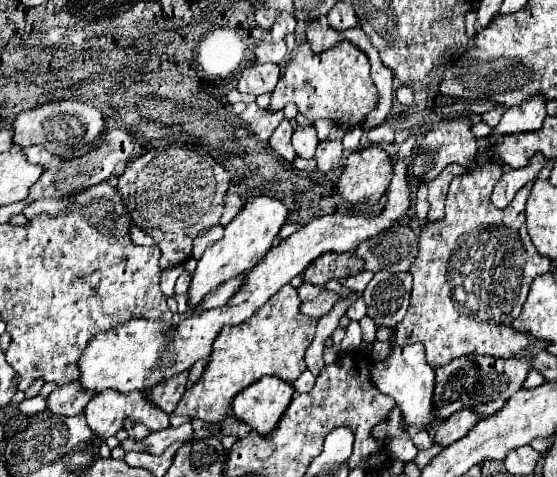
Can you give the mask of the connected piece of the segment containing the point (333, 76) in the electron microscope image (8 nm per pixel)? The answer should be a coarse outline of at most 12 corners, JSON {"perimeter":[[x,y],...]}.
{"perimeter":[[303,41],[267,111],[357,127],[377,105],[369,59],[349,41]]}

